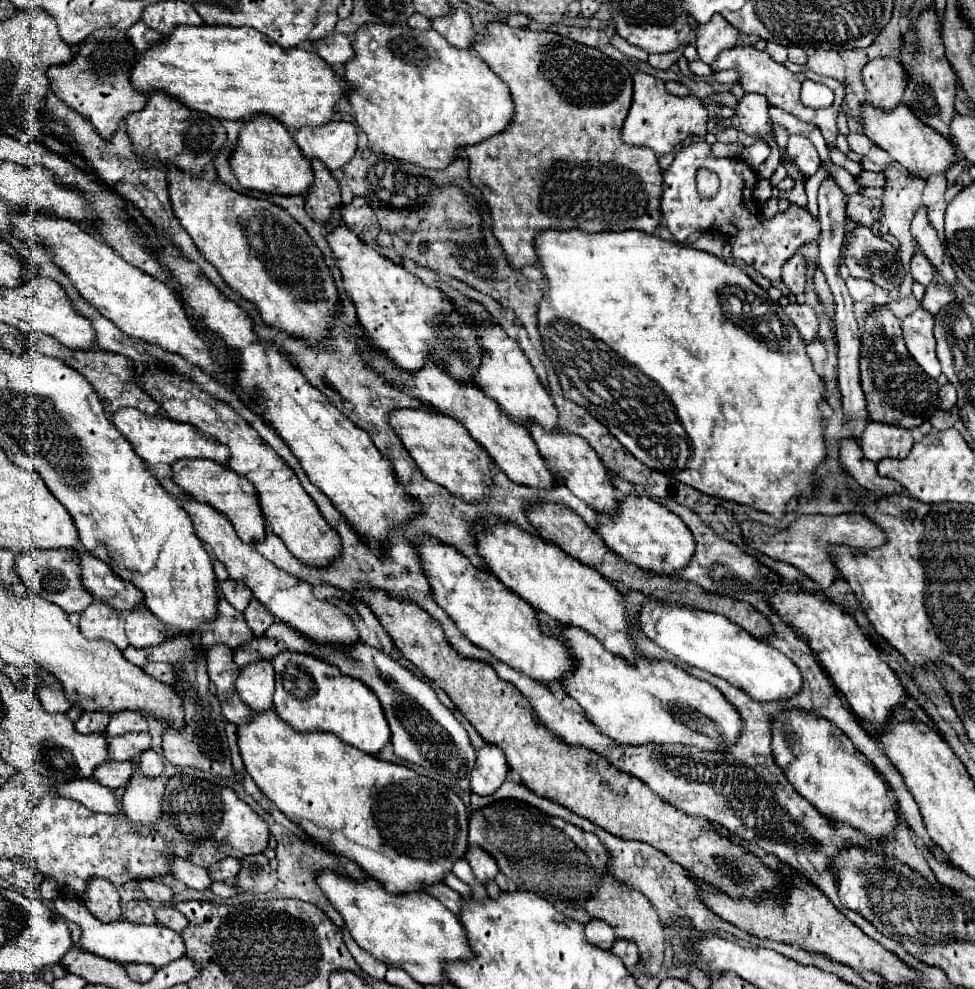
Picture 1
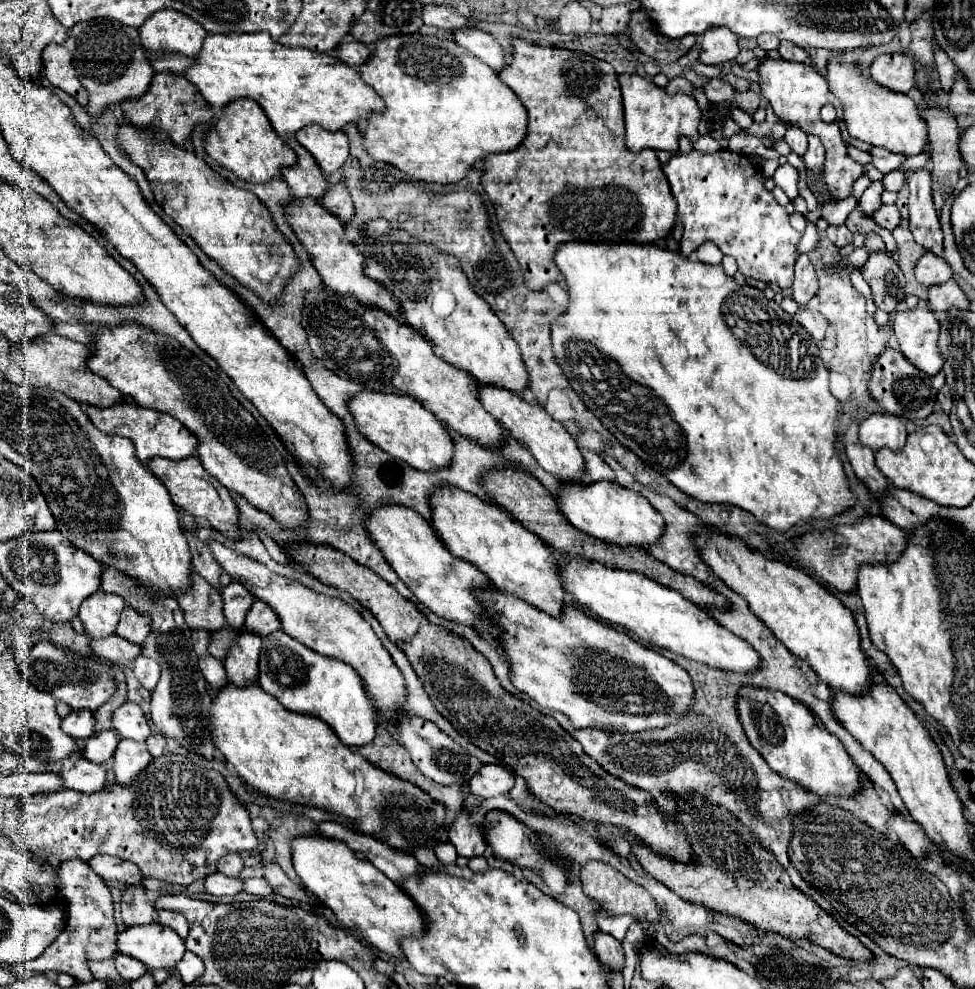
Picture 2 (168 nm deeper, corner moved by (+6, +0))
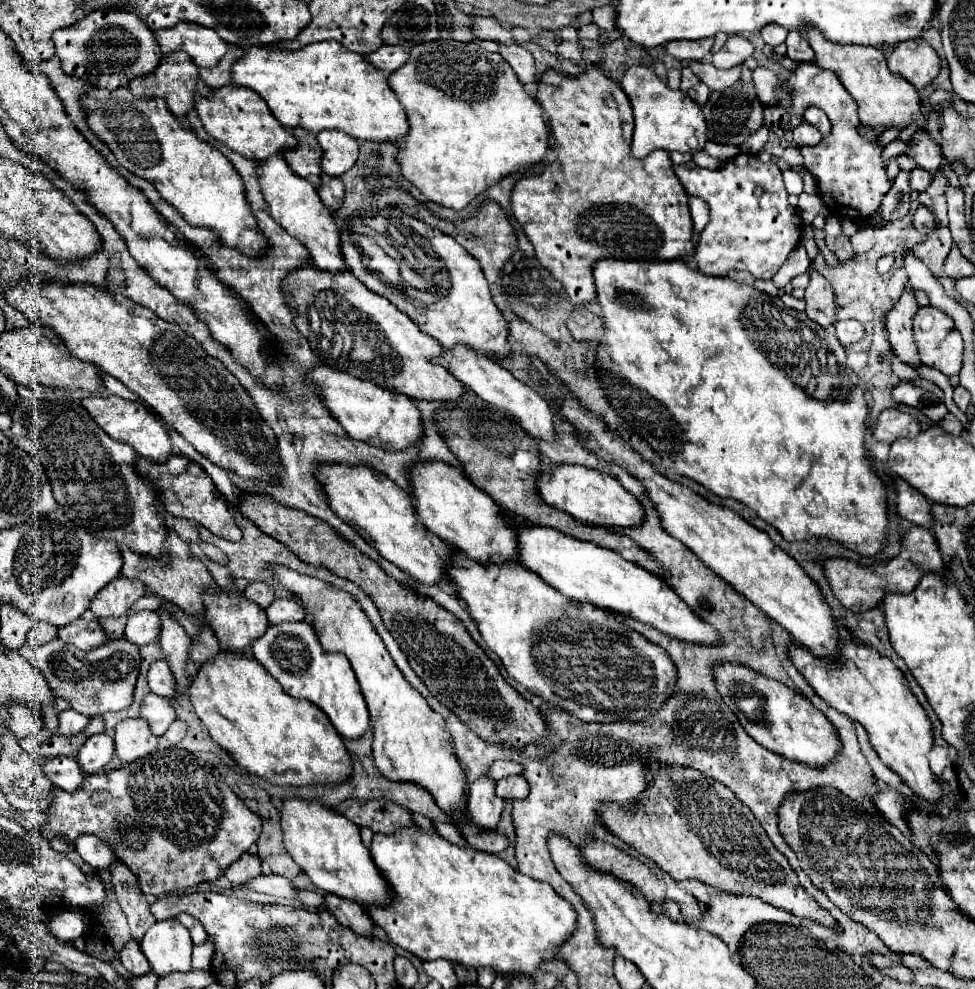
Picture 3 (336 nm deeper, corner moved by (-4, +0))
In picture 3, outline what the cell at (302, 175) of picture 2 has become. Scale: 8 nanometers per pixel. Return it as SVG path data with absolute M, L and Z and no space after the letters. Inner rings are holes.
M293 128L293 134L297 138L297 148L285 150L283 158L295 170L295 174L309 180L315 188L319 188L321 148L317 144L317 138L315 138L315 134L305 132L303 128Z

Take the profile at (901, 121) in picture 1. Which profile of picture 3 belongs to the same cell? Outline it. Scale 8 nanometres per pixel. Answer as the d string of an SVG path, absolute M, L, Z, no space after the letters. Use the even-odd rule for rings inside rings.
M803 26L801 30L805 32L807 42L815 50L815 64L835 72L837 78L843 82L845 90L857 102L859 118L863 124L869 124L871 128L875 128L877 124L903 126L923 116L923 106L917 90L903 76L887 70L885 54L881 48L859 44L833 44L827 38L823 38L823 34L813 26Z

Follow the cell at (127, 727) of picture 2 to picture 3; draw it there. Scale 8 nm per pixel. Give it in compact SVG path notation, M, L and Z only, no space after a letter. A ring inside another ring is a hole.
M149 694L149 696L143 700L141 716L149 722L149 726L151 726L151 730L153 730L155 736L163 736L163 734L167 732L167 728L169 728L169 726L175 722L175 718L177 718L171 700L161 698L161 696L157 696L157 694Z

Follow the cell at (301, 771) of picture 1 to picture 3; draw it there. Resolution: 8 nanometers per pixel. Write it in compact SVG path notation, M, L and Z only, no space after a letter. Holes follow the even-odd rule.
M221 650L215 658L203 662L189 684L189 698L195 714L209 730L209 736L227 750L233 760L249 770L251 774L269 780L273 784L287 786L305 786L305 784L337 784L349 778L351 772L351 756L345 750L343 738L331 730L331 722L327 716L307 700L297 700L285 694L285 690L275 682L253 656Z

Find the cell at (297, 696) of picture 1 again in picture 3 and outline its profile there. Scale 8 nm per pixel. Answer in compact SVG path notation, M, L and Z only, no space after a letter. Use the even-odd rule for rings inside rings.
M305 620L269 624L265 634L251 642L251 652L265 670L277 678L289 696L305 698L319 706L343 738L359 738L369 728L367 704L351 664L343 654L323 650L313 624L307 624Z

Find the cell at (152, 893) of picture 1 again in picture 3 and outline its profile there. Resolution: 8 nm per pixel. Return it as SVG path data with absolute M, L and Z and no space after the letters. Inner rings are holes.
M83 834L75 840L75 848L79 852L79 856L93 868L99 870L107 870L107 866L111 866L111 862L115 862L115 854L111 854L109 846L103 844L97 836L91 834Z

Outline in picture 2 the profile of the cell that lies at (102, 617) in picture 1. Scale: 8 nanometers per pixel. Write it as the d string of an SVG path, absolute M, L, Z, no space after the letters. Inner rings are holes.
M97 590L81 604L77 616L81 618L85 634L91 640L103 640L115 634L123 608L125 602L121 596Z

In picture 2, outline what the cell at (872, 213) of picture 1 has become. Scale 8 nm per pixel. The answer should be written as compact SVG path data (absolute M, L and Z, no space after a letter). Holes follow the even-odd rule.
M883 204L883 206L879 206L875 212L873 212L873 216L871 216L879 226L883 226L883 228L887 228L887 230L893 230L893 226L897 226L897 222L899 222L899 210L897 210L897 206L887 206L887 204Z

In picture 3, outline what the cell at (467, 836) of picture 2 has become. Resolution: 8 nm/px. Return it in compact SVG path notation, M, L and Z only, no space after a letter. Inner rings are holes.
M485 774L469 786L469 816L481 830L495 830L503 810L503 800L495 794L495 780Z

